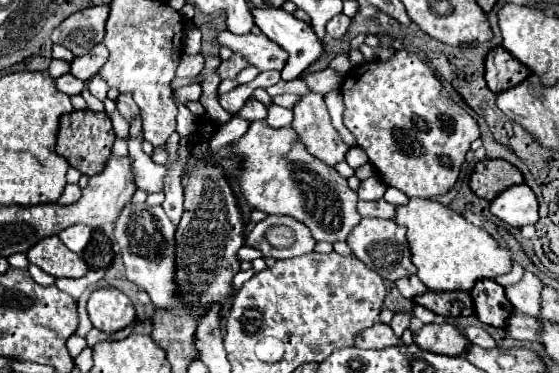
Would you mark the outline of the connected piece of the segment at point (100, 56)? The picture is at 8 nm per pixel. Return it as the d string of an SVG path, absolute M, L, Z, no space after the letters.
M98 43L88 55L74 57L74 61L70 63L70 73L82 81L90 79L100 71L106 59L108 59L108 49L102 43Z

